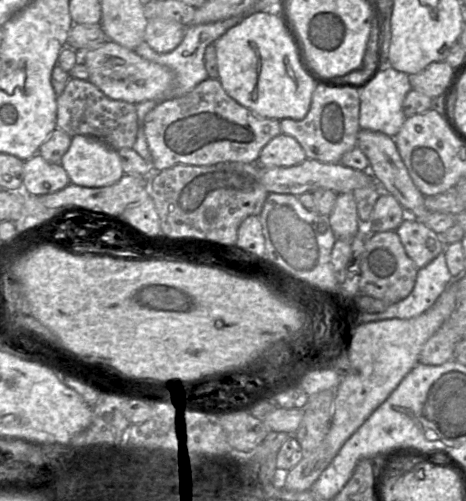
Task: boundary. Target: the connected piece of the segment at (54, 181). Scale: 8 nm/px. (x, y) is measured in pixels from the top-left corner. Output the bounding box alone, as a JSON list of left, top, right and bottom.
[23,153,70,195]

